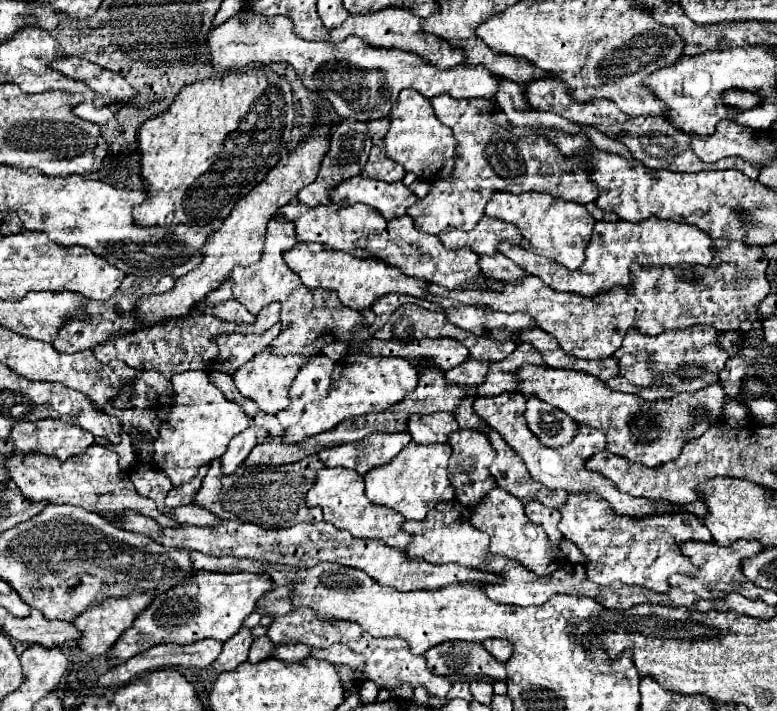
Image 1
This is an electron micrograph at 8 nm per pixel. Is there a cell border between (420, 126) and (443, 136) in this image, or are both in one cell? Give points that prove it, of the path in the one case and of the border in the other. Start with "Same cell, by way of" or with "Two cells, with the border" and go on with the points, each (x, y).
Same cell, by way of (429, 123)

